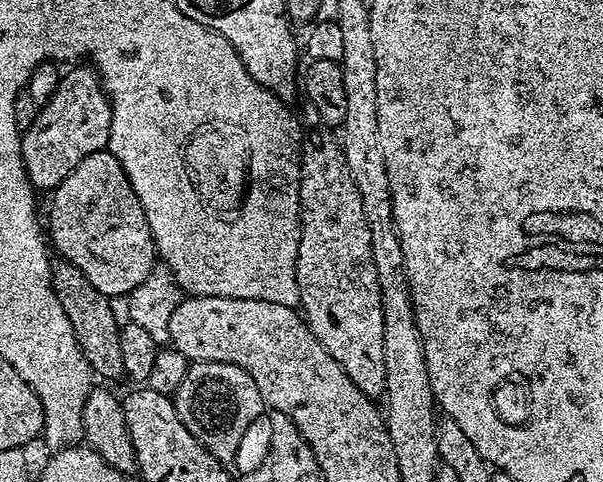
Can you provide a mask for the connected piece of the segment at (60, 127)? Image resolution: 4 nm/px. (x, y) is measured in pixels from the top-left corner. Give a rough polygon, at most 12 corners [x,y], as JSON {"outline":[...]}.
{"outline":[[86,63],[59,76],[20,137],[38,191],[110,144],[112,107]]}

